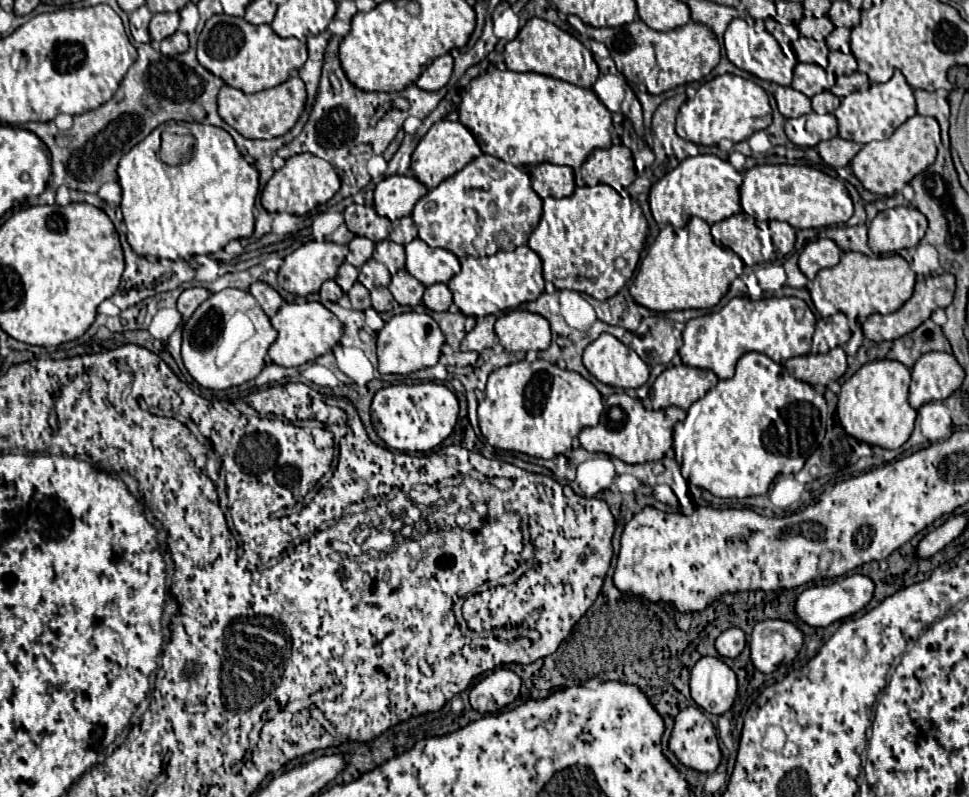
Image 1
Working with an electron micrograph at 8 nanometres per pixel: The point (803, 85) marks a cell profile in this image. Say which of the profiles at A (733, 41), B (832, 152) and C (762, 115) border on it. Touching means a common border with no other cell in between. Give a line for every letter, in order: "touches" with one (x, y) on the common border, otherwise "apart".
A: touches (792, 76)
B: apart
C: apart

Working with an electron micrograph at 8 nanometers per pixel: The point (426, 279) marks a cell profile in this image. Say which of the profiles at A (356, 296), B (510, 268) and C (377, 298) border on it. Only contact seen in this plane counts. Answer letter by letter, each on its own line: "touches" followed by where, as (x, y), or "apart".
A: apart
B: touches (457, 273)
C: apart

